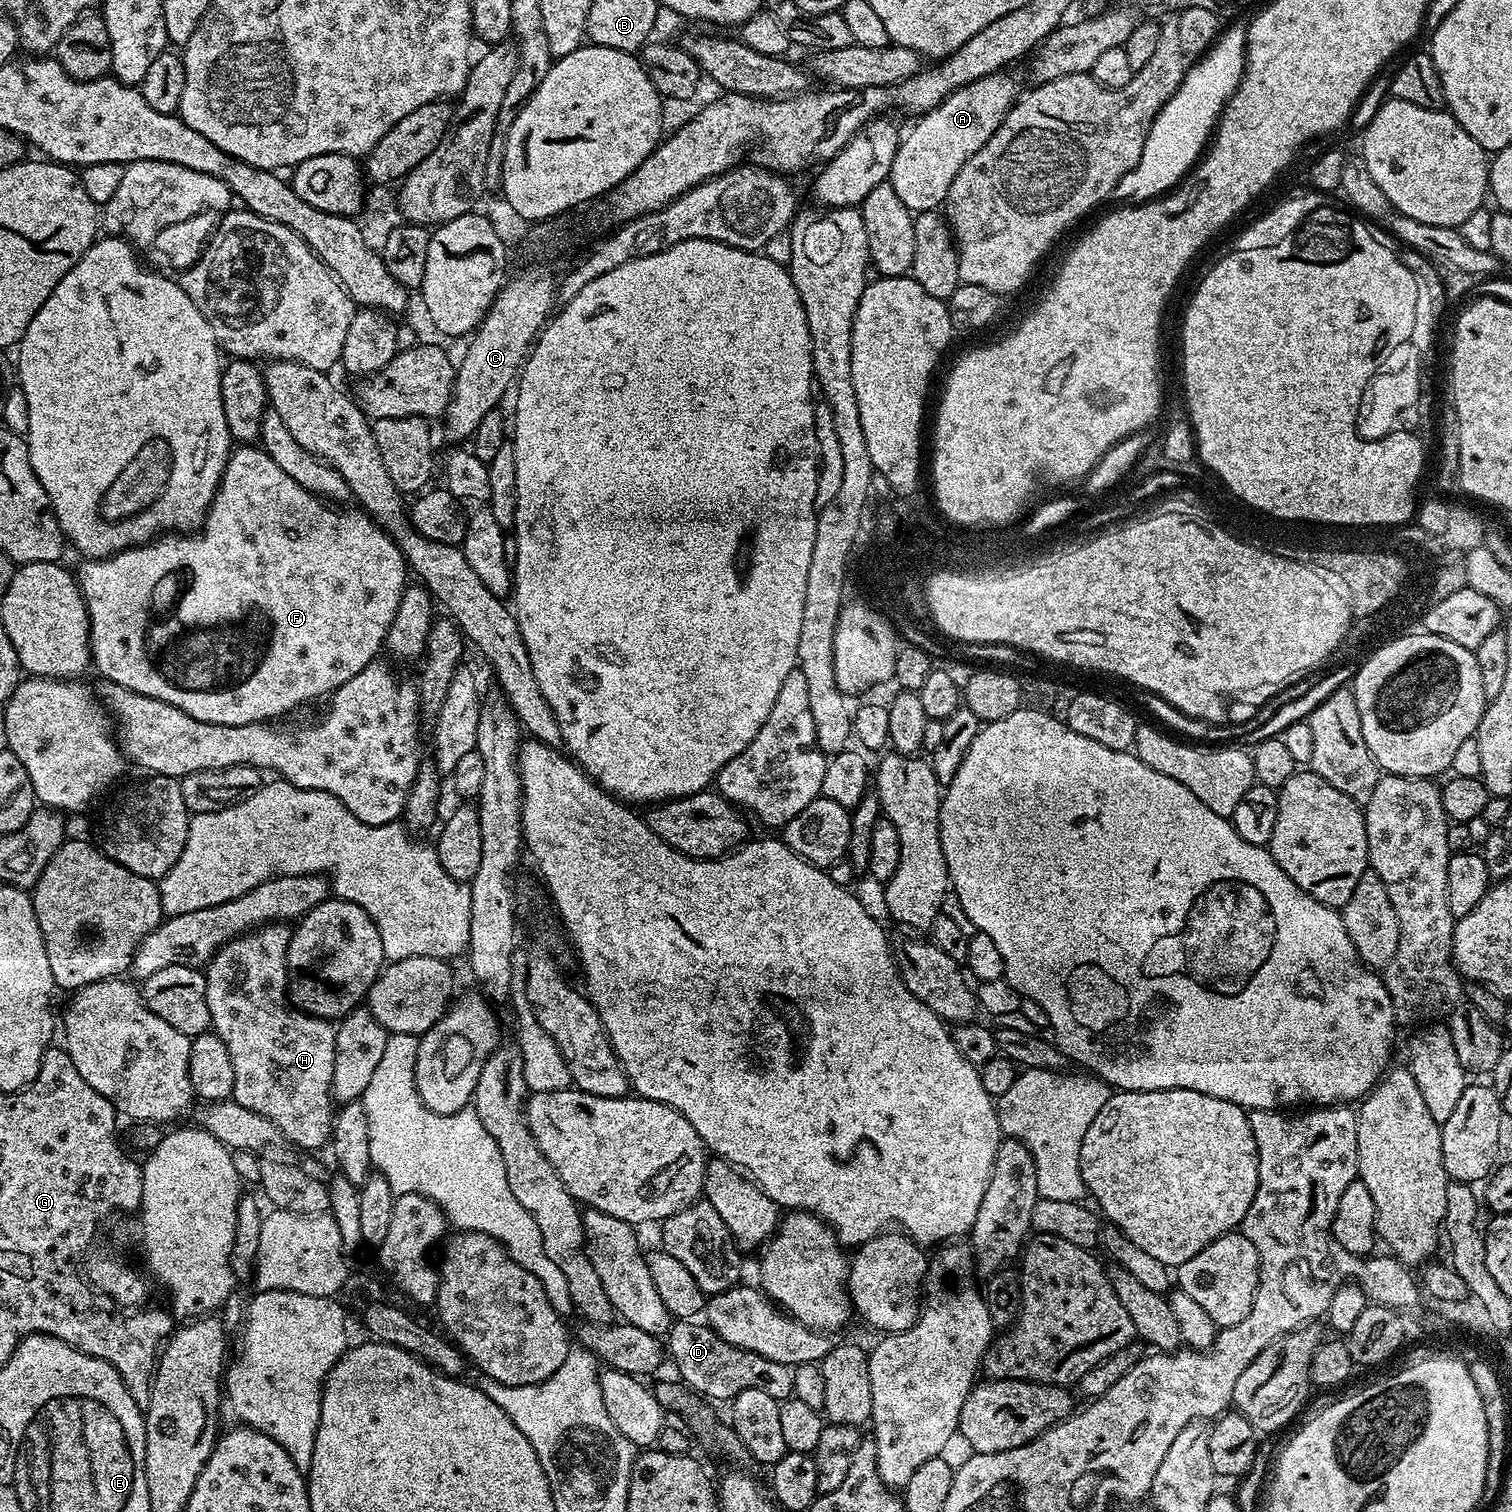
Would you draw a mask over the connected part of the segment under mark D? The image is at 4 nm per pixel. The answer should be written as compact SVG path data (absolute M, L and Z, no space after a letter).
M695 1319L676 1320L666 1333L666 1352L670 1364L676 1367L675 1375L697 1396L709 1401L731 1402L735 1396L742 1394L742 1390L762 1390L778 1401L792 1396L793 1378L789 1365L770 1362L770 1358L762 1358L762 1354L730 1346L730 1342L718 1338L707 1323Z

